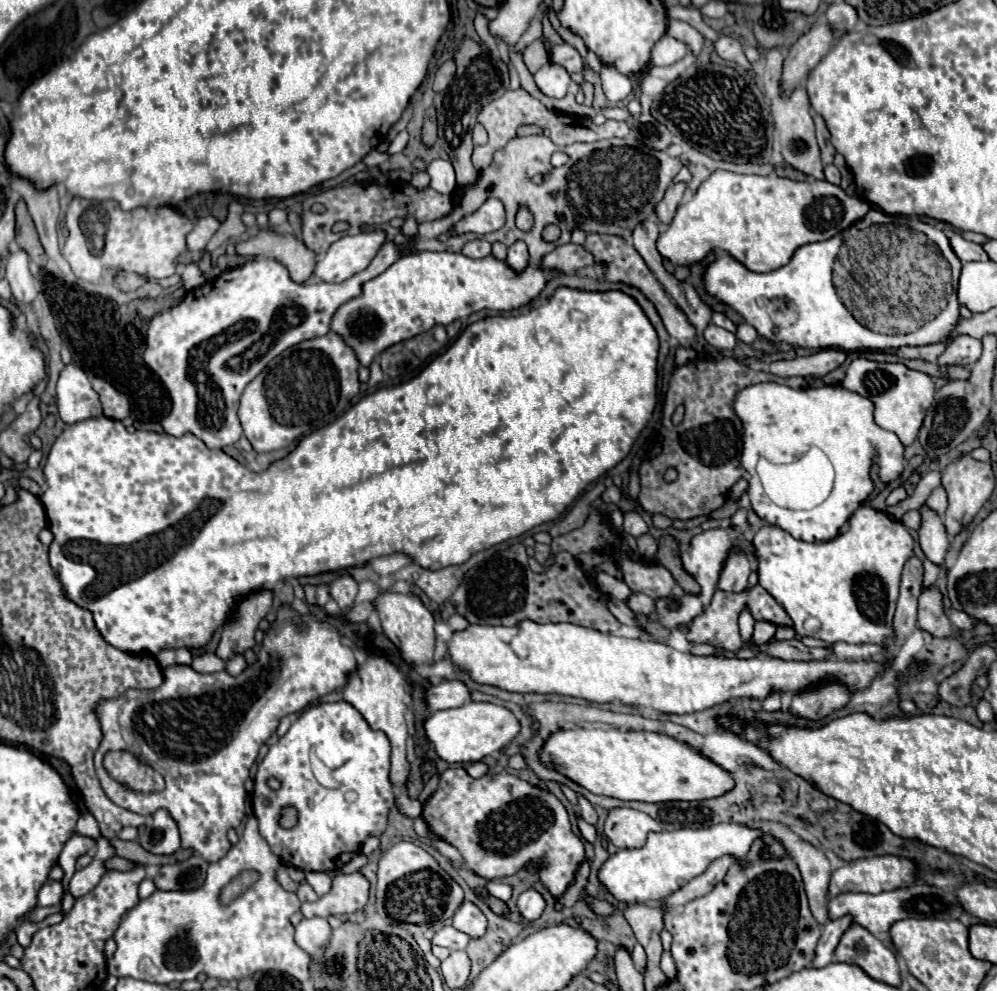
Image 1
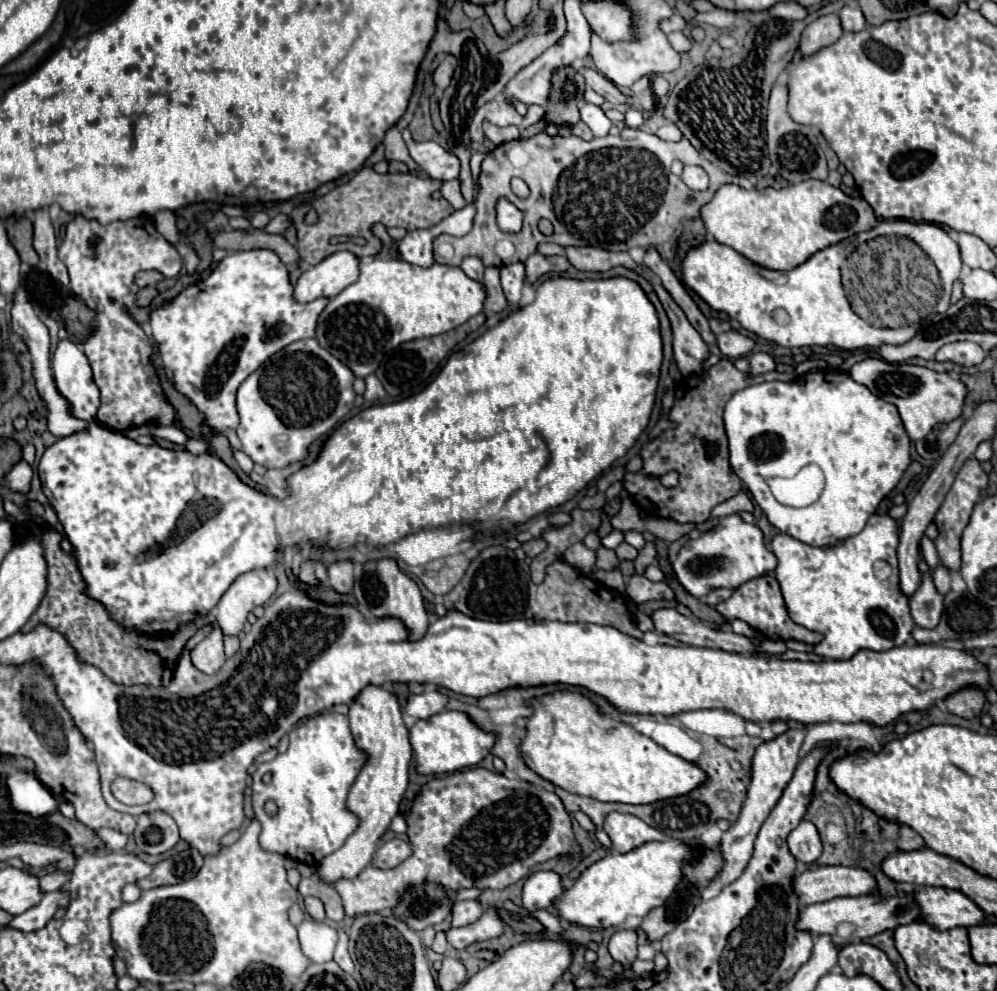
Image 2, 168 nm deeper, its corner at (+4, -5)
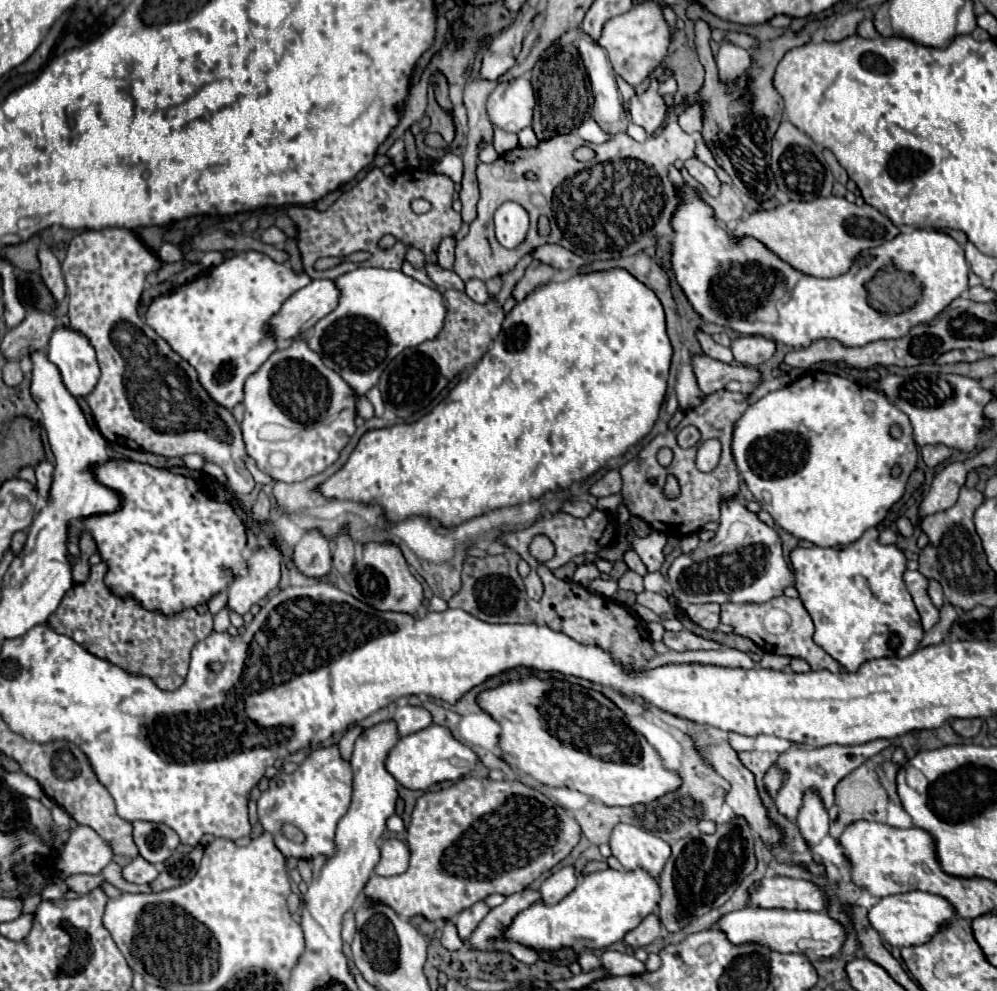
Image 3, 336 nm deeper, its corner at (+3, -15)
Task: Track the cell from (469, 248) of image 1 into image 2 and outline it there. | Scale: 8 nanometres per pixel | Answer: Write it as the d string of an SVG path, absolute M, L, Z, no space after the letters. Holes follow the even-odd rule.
M466 256L466 258L462 260L460 268L462 268L470 278L480 280L482 274L484 274L484 268L486 268L486 266L484 266L484 262L482 262L480 256Z

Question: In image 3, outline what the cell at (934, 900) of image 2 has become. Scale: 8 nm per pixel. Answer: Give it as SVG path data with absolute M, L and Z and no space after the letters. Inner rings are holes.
M907 892L881 898L875 906L871 906L867 918L871 928L875 928L883 936L885 944L903 948L931 940L931 936L939 930L939 926L953 918L953 908L949 908L949 904L941 900L941 896L929 896L927 892Z

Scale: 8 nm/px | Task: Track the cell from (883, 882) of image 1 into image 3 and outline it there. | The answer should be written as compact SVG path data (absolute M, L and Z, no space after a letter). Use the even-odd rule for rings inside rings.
M767 875L749 894L749 902L759 908L783 908L783 910L809 910L823 912L827 906L821 890L807 882L795 878L781 878Z

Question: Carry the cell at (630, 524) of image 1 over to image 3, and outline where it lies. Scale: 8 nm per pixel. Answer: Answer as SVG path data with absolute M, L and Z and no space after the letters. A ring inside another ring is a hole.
M659 572L647 574L647 576L643 578L643 582L645 582L645 590L649 590L649 592L657 592L657 594L663 590L663 584L665 584L665 580L663 580L663 576L661 576Z

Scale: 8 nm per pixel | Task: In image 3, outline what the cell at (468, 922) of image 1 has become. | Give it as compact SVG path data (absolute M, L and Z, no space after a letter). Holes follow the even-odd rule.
M479 900L479 902L475 902L473 906L461 910L461 912L453 918L453 920L455 920L455 926L457 926L457 930L459 930L461 940L469 940L469 936L471 936L473 930L479 926L479 922L487 916L489 910L491 910L491 908L489 908L483 900Z

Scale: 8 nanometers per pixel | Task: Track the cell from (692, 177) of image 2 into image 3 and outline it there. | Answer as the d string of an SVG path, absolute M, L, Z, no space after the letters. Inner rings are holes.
M687 160L685 168L689 170L689 174L701 182L701 186L711 194L711 196L719 196L721 192L721 180L717 178L715 170L709 168L707 164L699 162L699 160Z

